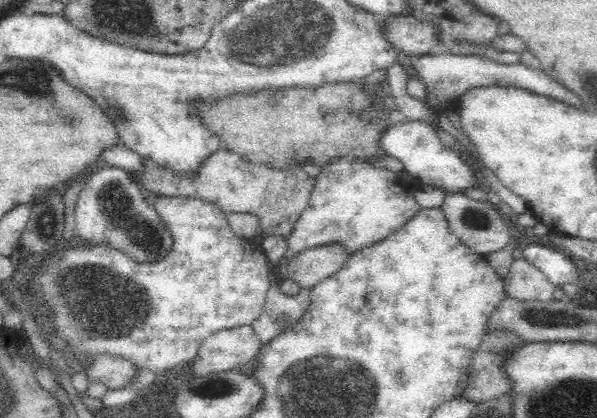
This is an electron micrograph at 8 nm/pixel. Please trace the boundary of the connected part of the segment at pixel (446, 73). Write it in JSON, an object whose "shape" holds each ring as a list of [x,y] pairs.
{"shape":[[[442,50],[438,55],[422,55],[417,57],[414,55],[411,58],[411,62],[419,78],[425,83],[429,92],[429,107],[435,112],[443,112],[451,108],[457,99],[459,99],[463,94],[466,94],[470,89],[476,88],[490,88],[492,86],[498,87],[508,87],[508,88],[518,88],[527,92],[532,92],[533,94],[544,94],[544,96],[560,96],[560,100],[568,100],[570,104],[580,104],[578,102],[578,96],[574,92],[570,92],[568,88],[564,88],[562,84],[556,82],[553,78],[550,78],[545,70],[537,65],[524,64],[521,61],[510,62],[510,64],[504,64],[503,62],[496,62],[485,55],[480,54],[454,54]]]}

